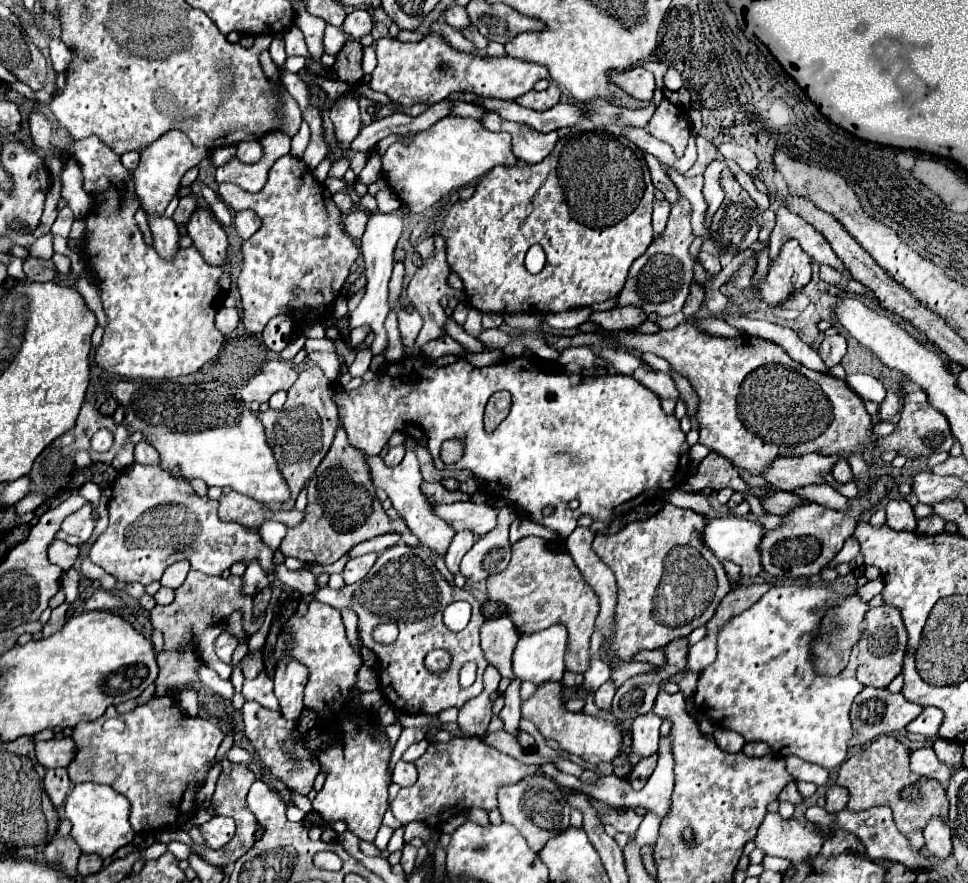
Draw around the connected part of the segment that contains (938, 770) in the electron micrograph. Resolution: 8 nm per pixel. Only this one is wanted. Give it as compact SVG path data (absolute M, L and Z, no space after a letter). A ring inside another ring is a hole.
M919 748L919 750L911 752L909 766L915 774L925 776L925 778L935 778L939 782L947 782L951 776L951 768L937 760L933 748Z

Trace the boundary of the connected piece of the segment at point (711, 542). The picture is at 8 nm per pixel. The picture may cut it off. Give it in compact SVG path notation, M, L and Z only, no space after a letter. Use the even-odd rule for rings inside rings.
M731 516L711 520L703 530L703 542L719 560L739 564L741 578L754 578L763 570L757 550L763 532L763 526L739 516Z

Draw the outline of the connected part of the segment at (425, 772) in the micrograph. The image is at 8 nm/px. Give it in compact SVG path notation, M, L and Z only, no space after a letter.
M451 738L449 742L431 742L427 752L415 760L419 780L411 788L401 788L391 800L393 816L409 824L413 820L425 822L429 828L441 826L447 818L463 814L469 808L493 810L497 808L499 786L517 784L527 774L541 772L537 766L527 766L491 746L481 738Z

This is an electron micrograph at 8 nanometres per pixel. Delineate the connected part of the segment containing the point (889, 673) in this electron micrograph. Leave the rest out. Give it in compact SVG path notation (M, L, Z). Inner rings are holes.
M879 606L873 608L865 614L867 628L859 638L859 654L857 654L857 680L863 686L873 686L873 688L887 688L901 672L903 668L903 658L907 652L907 630L901 620L901 612L893 606Z

